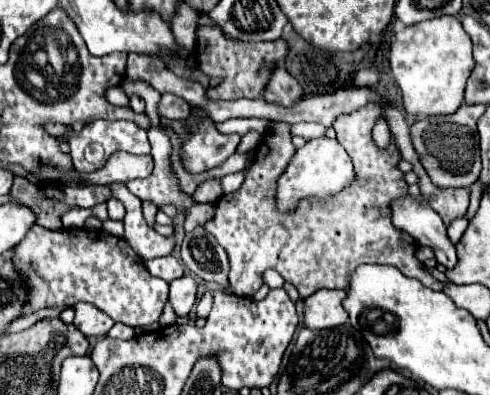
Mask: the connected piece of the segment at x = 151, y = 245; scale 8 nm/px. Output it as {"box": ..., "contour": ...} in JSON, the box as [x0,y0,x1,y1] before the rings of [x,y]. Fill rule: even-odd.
{"box":[111,183,175,261],"contour":[[[115,183],[115,185],[111,185],[111,191],[113,191],[113,197],[123,201],[123,205],[127,209],[127,215],[123,219],[123,225],[125,225],[123,239],[135,249],[135,253],[143,261],[169,255],[175,247],[175,235],[163,237],[163,235],[155,233],[141,215],[141,199],[131,195],[131,191],[127,191],[127,187],[123,187],[121,183]]]}

